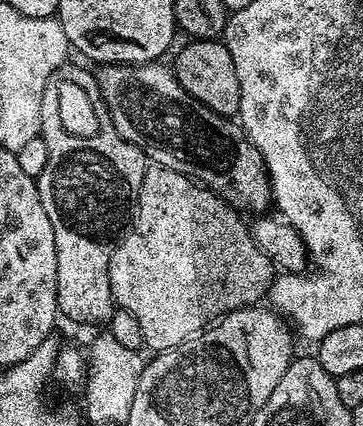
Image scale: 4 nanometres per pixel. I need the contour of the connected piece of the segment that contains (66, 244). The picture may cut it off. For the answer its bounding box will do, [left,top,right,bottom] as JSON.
[37,65,149,325]

